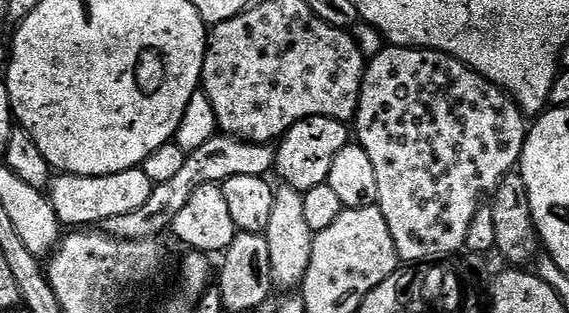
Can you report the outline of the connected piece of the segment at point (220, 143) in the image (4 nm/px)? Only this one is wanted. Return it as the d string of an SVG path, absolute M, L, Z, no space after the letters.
M215 134L213 139L204 141L200 149L189 152L183 167L168 181L157 184L148 197L148 202L136 213L124 213L121 217L112 217L104 224L104 231L115 239L155 239L161 231L171 230L176 213L184 209L188 197L200 189L200 185L217 183L221 185L232 177L266 177L271 174L274 165L275 148L265 143L247 143L244 139L236 139L232 135Z

